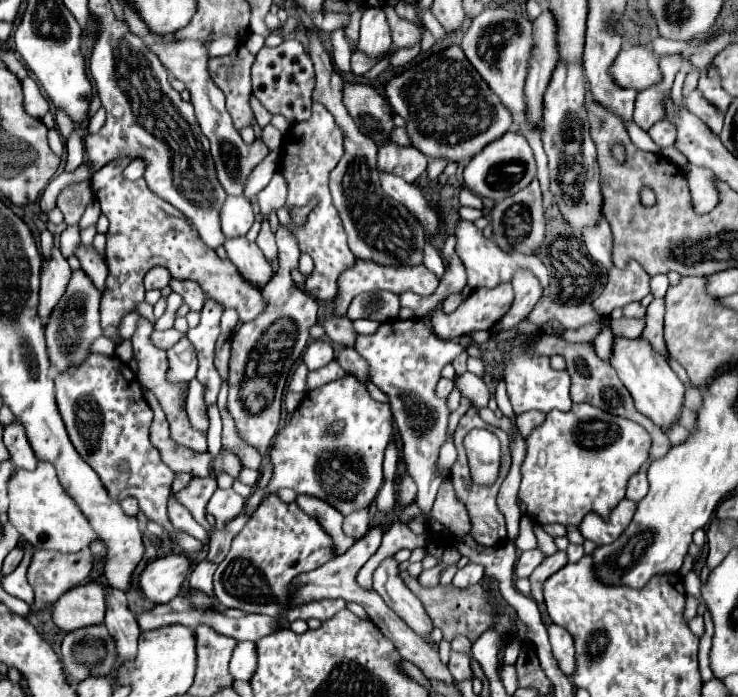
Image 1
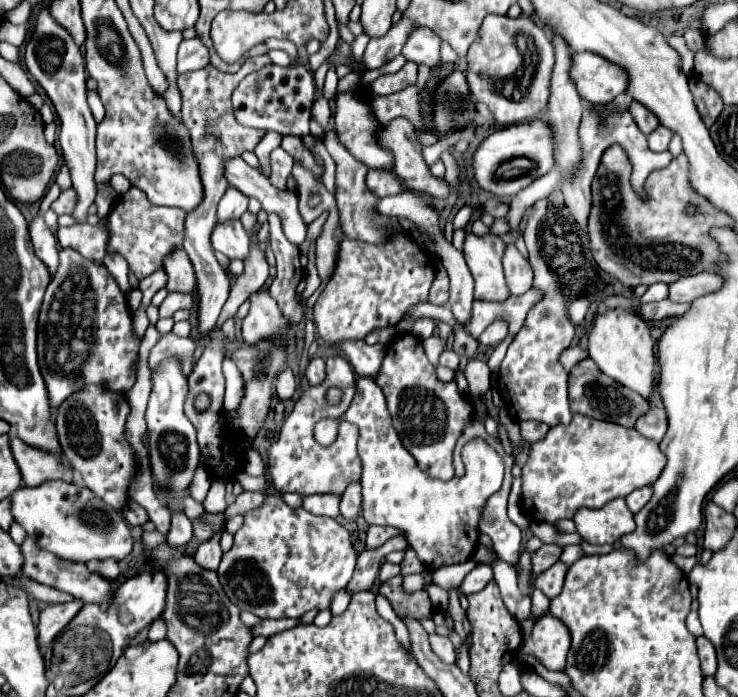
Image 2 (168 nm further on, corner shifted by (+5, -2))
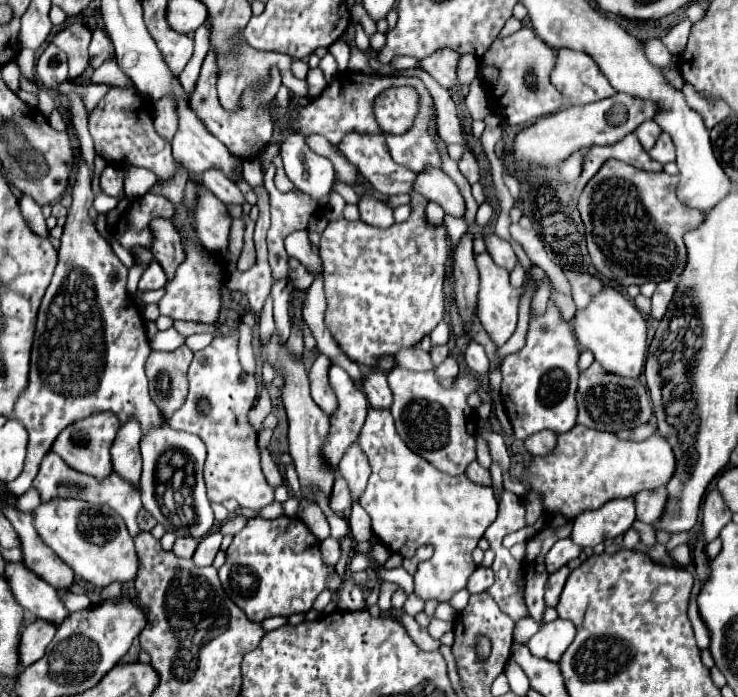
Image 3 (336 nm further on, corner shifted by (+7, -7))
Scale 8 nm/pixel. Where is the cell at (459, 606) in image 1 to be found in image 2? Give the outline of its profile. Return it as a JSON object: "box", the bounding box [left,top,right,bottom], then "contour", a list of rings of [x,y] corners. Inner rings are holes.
{"box":[379,575,433,619],"contour":[[[397,575],[393,579],[389,579],[387,583],[381,585],[379,593],[385,595],[389,599],[389,603],[393,605],[395,613],[401,615],[413,615],[415,619],[425,617],[425,615],[433,615],[433,605],[427,597],[427,591],[417,591],[417,593],[405,593],[401,587],[403,577]]]}

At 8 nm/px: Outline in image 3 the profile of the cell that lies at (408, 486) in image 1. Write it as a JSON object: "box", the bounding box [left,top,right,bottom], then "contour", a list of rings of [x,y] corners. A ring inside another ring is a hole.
{"box":[357,408,497,602],"contour":[[[369,408],[357,442],[371,466],[369,484],[359,504],[371,516],[373,534],[391,552],[405,558],[415,556],[419,546],[431,544],[435,554],[419,562],[413,576],[415,592],[423,600],[437,598],[439,602],[447,602],[455,592],[467,586],[467,578],[477,568],[471,552],[497,518],[493,488],[477,486],[465,476],[447,476],[435,470],[427,460],[403,444],[389,410]]]}

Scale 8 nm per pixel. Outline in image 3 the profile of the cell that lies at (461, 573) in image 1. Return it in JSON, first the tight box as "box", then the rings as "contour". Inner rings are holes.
{"box":[467,566,493,594],"contour":[[[477,566],[477,570],[471,574],[471,578],[467,582],[467,590],[469,590],[469,594],[481,594],[491,584],[493,584],[493,570]]]}

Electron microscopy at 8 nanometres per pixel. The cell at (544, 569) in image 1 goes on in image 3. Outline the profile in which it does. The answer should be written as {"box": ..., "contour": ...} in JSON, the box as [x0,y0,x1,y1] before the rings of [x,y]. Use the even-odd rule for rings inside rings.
{"box":[545,566,571,606],"contour":[[[563,566],[563,568],[559,568],[557,572],[549,574],[547,588],[545,588],[545,604],[547,604],[547,606],[557,606],[559,596],[561,596],[561,590],[563,590],[563,586],[565,586],[565,580],[567,580],[569,572],[571,572],[571,570],[569,570],[567,566]]]}

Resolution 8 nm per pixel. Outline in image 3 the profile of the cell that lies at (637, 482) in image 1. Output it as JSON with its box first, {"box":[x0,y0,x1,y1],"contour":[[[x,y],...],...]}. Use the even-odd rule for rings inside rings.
{"box":[635,488,667,524],"contour":[[[655,488],[647,492],[639,492],[635,496],[635,508],[637,508],[637,520],[645,524],[653,524],[659,518],[659,512],[663,512],[663,504],[667,500],[665,488]]]}

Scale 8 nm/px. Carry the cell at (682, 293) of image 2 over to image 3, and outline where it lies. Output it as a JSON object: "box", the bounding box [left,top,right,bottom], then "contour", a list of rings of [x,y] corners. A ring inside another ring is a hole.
{"box":[651,280,677,320],"contour":[[[667,280],[667,282],[663,282],[663,284],[657,286],[657,290],[655,290],[653,298],[651,298],[651,302],[653,302],[651,316],[653,318],[661,320],[665,316],[669,304],[671,304],[671,298],[675,296],[675,292],[677,292],[677,282],[673,282],[673,280]]]}

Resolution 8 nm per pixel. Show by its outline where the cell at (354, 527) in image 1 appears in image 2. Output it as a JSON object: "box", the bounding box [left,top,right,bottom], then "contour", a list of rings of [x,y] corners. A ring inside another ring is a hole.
{"box":[341,483,361,521],"contour":[[[351,483],[341,497],[341,517],[347,521],[355,521],[361,513],[361,483]]]}

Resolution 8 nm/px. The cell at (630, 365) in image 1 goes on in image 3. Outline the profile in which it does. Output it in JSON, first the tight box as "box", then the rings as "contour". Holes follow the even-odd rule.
{"box":[573,288,649,378],"contour":[[[603,288],[603,292],[595,296],[585,310],[577,310],[573,318],[573,332],[579,344],[595,356],[595,362],[599,362],[605,372],[629,378],[641,376],[649,350],[647,326],[643,314],[635,308],[635,304],[631,300],[625,300],[617,290]]]}

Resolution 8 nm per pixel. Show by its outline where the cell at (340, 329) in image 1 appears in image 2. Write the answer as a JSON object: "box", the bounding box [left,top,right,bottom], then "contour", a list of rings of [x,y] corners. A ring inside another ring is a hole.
{"box":[339,341,385,377],"contour":[[[345,341],[339,347],[349,363],[353,365],[355,373],[359,377],[377,377],[377,371],[381,369],[381,359],[385,357],[385,345],[367,345],[365,341]]]}

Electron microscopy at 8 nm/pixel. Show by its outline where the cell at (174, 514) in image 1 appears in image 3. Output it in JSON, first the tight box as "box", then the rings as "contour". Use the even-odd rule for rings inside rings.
{"box":[173,536,199,558],"contour":[[[183,536],[183,538],[177,538],[177,540],[175,540],[173,552],[175,552],[177,556],[191,558],[193,552],[195,552],[195,548],[197,548],[197,544],[199,544],[197,538],[193,538],[193,536]]]}

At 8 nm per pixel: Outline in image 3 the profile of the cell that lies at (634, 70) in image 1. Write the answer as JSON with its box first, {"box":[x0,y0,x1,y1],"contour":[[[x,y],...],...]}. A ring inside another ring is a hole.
{"box":[551,48,615,104],"contour":[[[567,48],[557,54],[557,66],[551,74],[551,82],[571,100],[571,104],[591,104],[615,94],[611,84],[603,80],[599,68],[595,68],[595,60],[591,60],[591,56],[571,52]]]}

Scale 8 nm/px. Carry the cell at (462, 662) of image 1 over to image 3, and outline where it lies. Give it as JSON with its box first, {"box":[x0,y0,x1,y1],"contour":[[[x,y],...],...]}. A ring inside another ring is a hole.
{"box":[403,614,441,652],"contour":[[[405,614],[405,616],[403,616],[403,626],[405,626],[407,634],[415,640],[415,644],[419,644],[419,648],[423,648],[423,650],[427,650],[427,652],[439,650],[441,642],[435,640],[435,638],[427,632],[427,628],[421,628],[421,626],[415,622],[415,618],[411,618],[411,616]]]}

